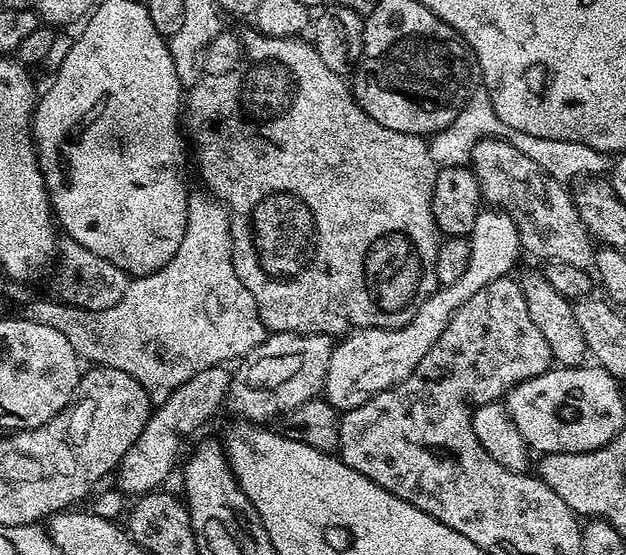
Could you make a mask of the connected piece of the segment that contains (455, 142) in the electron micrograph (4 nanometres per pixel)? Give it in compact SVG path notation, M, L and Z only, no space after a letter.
M482 87L476 88L467 98L463 110L453 119L453 123L449 127L445 127L440 133L434 134L430 138L429 144L433 159L439 157L436 166L466 166L470 162L474 145L483 137L503 138L513 147L517 147L518 151L529 155L529 158L543 168L553 180L562 183L587 179L592 175L603 175L609 169L608 154L597 151L593 147L585 147L585 143L566 141L565 139L537 139L537 135L525 135L525 131L517 131L517 127L509 127L509 123L501 123L501 119L497 119L491 101L487 97L487 90Z

